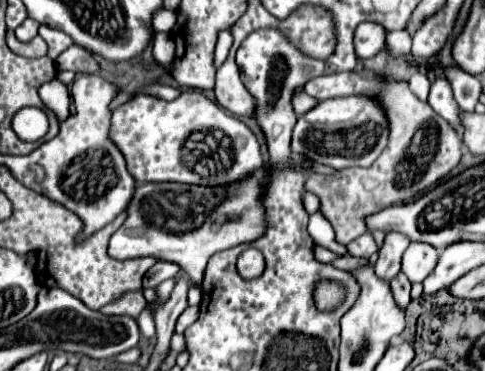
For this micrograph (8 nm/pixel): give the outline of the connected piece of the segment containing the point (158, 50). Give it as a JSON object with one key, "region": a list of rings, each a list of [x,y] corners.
{"region":[[[157,32],[155,34],[155,42],[153,42],[153,58],[161,64],[171,62],[175,58],[175,42],[171,40],[169,34]]]}

